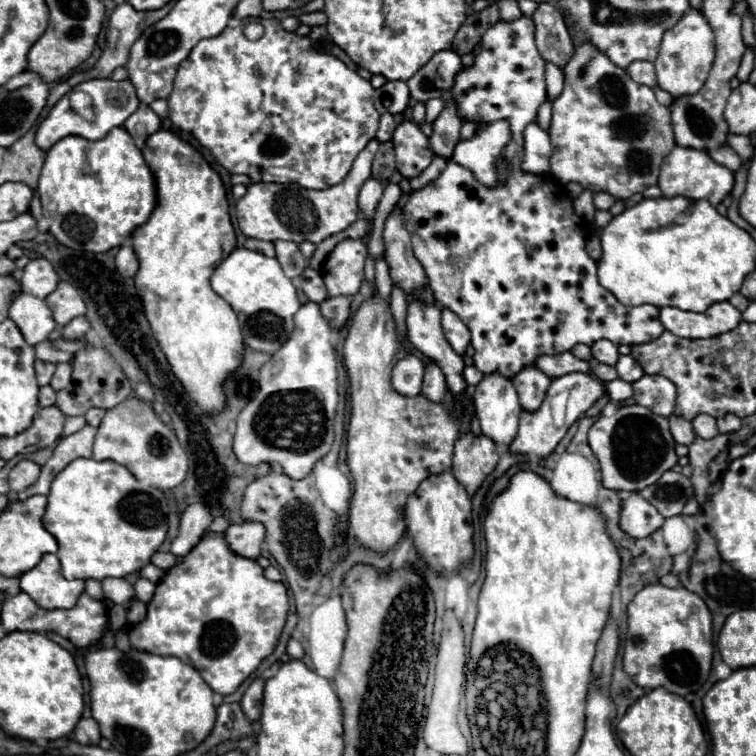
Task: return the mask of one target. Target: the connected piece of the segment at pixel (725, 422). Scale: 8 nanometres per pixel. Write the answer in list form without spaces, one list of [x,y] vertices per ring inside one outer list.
[[[732,413],[718,419],[718,431],[720,433],[734,433],[734,431],[740,429],[740,425],[742,425],[740,419],[736,415],[732,415]]]

